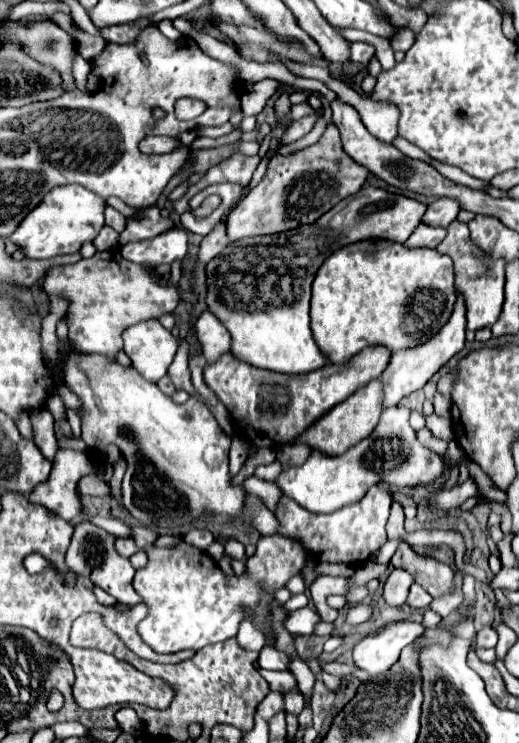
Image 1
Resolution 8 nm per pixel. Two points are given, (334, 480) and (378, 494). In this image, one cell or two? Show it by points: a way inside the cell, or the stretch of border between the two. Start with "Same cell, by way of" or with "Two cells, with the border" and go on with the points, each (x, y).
Two cells, with the border (283, 497), (294, 500), (309, 512), (328, 514), (340, 510), (343, 506), (348, 506), (362, 500), (373, 484), (385, 484)

